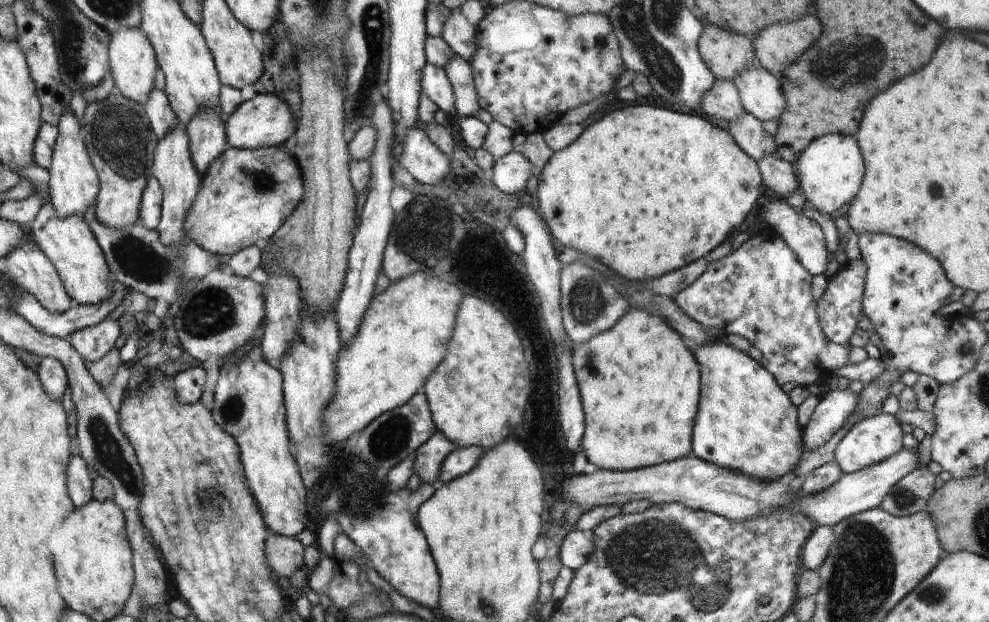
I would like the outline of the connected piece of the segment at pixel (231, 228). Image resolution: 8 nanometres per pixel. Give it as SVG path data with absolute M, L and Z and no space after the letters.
M286 145L257 149L228 148L204 173L203 188L188 212L185 229L189 240L210 254L232 256L249 246L268 242L295 212L305 194L299 163Z

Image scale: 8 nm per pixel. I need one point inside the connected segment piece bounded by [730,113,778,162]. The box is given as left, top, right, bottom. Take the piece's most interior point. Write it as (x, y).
(748, 132)

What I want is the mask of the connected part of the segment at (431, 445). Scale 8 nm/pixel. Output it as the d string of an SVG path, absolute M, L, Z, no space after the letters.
M436 431L422 446L417 448L413 465L422 483L438 486L444 459L459 446L450 442L440 431Z

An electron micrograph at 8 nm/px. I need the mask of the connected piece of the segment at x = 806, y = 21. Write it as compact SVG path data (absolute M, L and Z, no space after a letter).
M805 15L798 21L790 23L768 25L753 38L755 62L773 75L782 76L783 72L821 37L822 29L821 22L815 15Z

